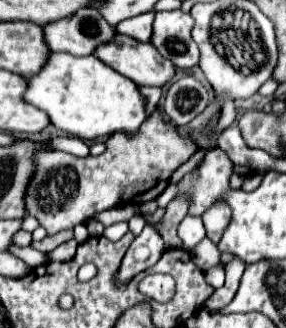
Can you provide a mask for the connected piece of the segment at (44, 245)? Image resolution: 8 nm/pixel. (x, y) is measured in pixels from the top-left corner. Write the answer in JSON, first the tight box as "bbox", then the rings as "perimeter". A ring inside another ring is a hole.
{"bbox":[31,229,73,253],"perimeter":[[[69,229],[69,231],[61,231],[61,233],[57,233],[57,235],[53,235],[53,237],[47,235],[43,241],[33,241],[31,247],[39,249],[39,251],[43,251],[43,253],[49,253],[49,251],[53,251],[55,247],[59,247],[61,243],[69,241],[69,239],[73,239],[73,229]]]}

